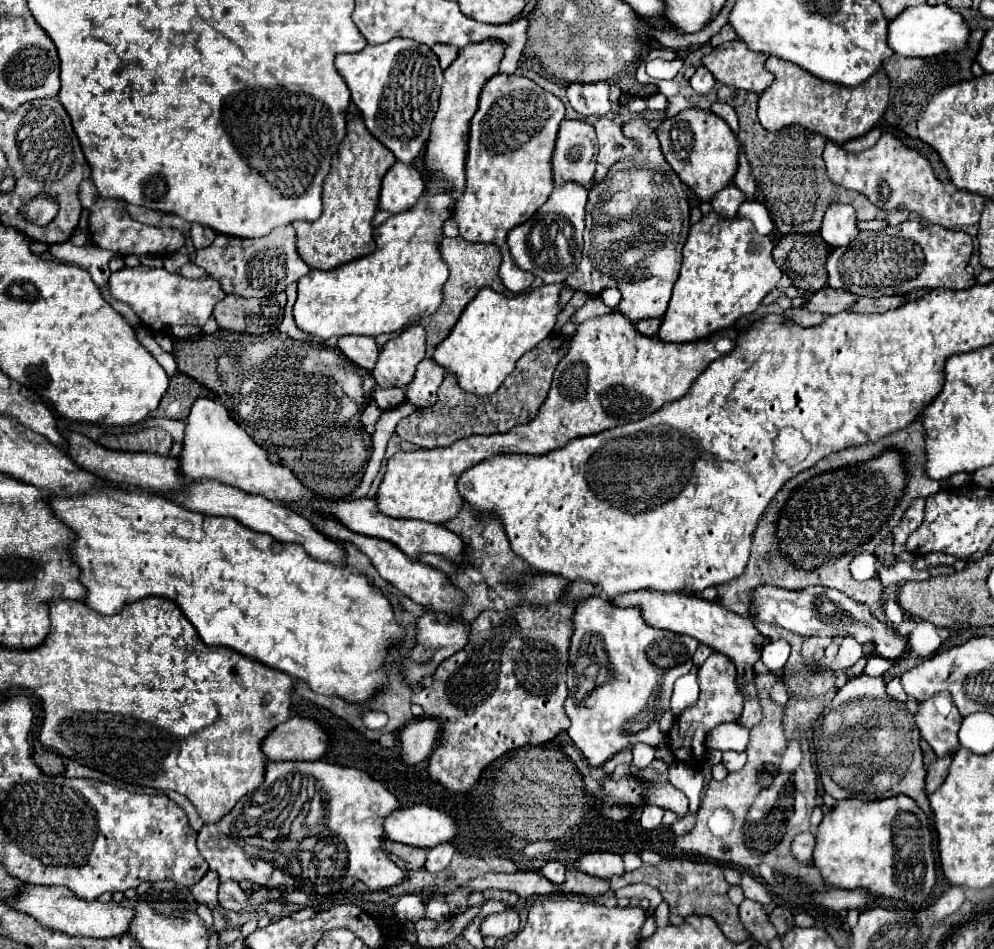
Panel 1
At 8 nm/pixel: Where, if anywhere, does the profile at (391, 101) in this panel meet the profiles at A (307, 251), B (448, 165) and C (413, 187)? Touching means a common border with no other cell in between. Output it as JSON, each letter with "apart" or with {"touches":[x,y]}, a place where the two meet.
{"A":{"touches":[377,138]},"B":{"touches":[435,112]},"C":{"touches":[404,162]}}

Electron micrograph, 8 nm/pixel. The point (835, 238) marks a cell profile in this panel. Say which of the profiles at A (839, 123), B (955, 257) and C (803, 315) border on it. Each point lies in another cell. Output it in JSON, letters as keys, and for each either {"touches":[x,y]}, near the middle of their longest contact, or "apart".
{"A":"apart","B":{"touches":[849,243]},"C":"apart"}

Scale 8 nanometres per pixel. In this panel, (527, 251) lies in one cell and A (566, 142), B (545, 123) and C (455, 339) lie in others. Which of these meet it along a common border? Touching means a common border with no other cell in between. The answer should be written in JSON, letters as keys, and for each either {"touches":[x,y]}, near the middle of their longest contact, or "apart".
{"A":{"touches":[573,182]},"B":{"touches":[516,226]},"C":{"touches":[554,282]}}

